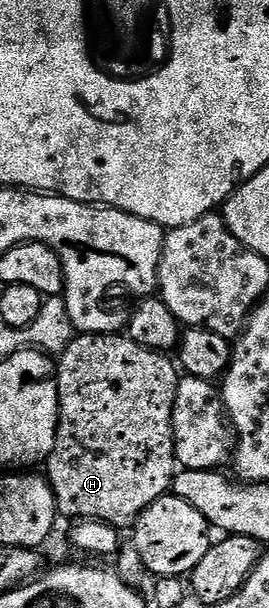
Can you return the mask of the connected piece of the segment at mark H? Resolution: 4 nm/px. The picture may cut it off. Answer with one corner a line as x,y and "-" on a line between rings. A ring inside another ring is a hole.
87,333
74,336
73,341
60,354
57,366
57,398
61,408
61,418
57,424
57,438
55,447
51,451
47,462
47,476
49,486
53,488
55,503
58,514
62,518
73,517
72,519
89,518
95,521
102,521
116,527
129,527
137,520
137,517
144,509
151,507
155,499
166,496
170,492
173,475
178,472
177,456
173,446
173,408
175,407
175,395
177,394
177,383
179,380
179,369
176,364
168,361
164,352
156,349
148,349
139,343
135,343
127,335
110,335
108,333

